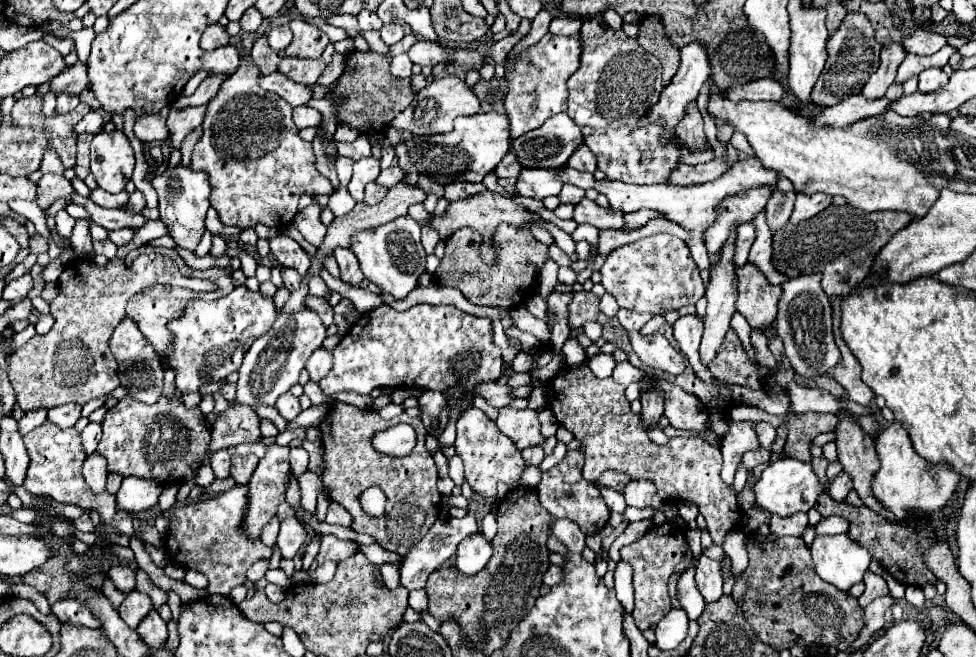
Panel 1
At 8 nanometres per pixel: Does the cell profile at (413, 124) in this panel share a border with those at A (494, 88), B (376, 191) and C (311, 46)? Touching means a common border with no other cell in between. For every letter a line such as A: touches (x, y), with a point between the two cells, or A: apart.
A: touches (478, 98)
B: apart
C: apart

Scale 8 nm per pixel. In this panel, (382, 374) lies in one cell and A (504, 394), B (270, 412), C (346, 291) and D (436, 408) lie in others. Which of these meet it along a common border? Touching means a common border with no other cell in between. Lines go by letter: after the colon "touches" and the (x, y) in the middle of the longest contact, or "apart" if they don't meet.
A: touches (483, 383)
B: apart
C: touches (373, 309)
D: touches (434, 390)

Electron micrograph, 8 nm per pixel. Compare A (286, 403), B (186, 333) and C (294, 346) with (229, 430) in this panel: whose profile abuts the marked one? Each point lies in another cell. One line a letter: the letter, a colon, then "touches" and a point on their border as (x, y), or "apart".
A: apart
B: apart
C: touches (242, 404)

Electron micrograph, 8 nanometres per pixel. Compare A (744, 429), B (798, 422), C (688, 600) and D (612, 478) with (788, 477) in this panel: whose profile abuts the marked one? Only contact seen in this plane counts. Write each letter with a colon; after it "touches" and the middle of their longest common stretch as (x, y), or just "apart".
A: apart
B: touches (799, 459)
C: apart
D: apart

